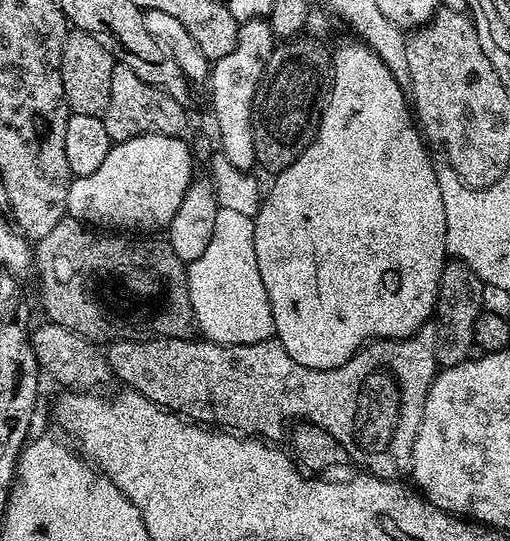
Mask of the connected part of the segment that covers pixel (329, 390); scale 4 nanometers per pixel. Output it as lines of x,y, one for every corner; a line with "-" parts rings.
426,323
409,337
399,337
396,339
374,339
358,349
357,353
347,359
337,369
312,369
303,367
303,363
295,363
291,355
281,346
281,342
276,339
260,341
259,343
247,343
246,345
217,345
213,341
204,339
190,339
188,337
155,337
147,341
115,341
108,346
107,360
109,372
114,378
122,381
122,386
134,389
137,393
142,393
147,399
151,399
157,405
162,405
164,409
170,410
178,415
184,415
194,423
200,423
206,427
220,427
225,431
236,431
241,435
250,437
260,437
262,439
277,439
285,429
285,421
288,423
305,422
310,425
323,427
335,440
345,448
346,454
358,461
358,466
364,467
368,472
374,473
376,477
388,477
390,479
400,478
410,472
413,463
413,448
415,447
415,435
419,431
419,423
425,417
425,400
429,394
429,388
433,378
439,372
439,366
435,359
435,324

